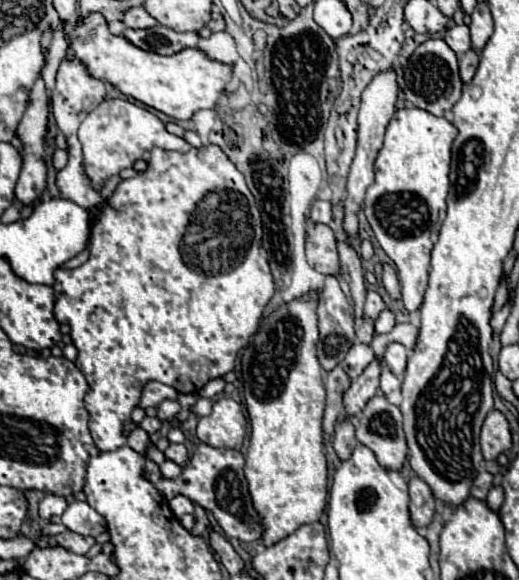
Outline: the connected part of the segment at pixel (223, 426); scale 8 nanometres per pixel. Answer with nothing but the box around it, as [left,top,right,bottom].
[198,398,246,448]

